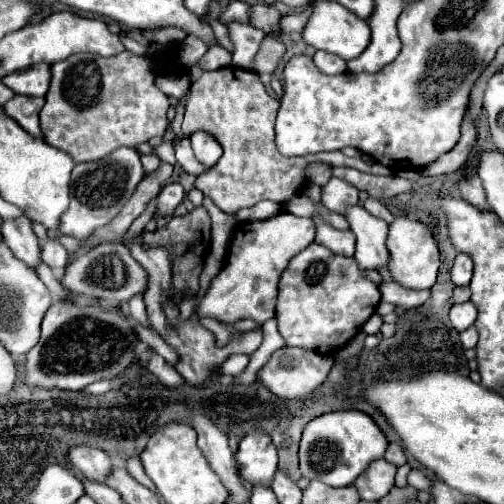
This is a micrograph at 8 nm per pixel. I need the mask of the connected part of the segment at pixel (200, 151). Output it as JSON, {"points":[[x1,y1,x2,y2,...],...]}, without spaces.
{"points":[[199,130,199,132,191,134,189,140,191,140,193,152,195,152,195,156,199,158,201,164,205,164,207,168,217,164,217,160,221,158,221,144,209,132]]}

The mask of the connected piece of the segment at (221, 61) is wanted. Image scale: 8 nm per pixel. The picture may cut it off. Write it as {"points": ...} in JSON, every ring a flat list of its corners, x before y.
{"points":[[211,46,205,56,197,62,197,66,201,66,201,70,219,70,231,66,231,52,221,46]]}

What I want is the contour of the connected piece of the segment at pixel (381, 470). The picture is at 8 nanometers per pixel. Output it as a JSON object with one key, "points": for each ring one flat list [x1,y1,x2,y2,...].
{"points":[[385,458,373,460,367,466,367,470,355,480,361,500,377,502,379,498,383,498,395,484,395,472,397,472,397,466,389,464]]}

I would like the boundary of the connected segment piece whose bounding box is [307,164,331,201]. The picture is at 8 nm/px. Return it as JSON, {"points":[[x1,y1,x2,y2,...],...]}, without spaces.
{"points":[[311,164,311,168,307,168,307,178,319,186,319,201,321,198,321,186,331,178,331,166,325,164]]}

